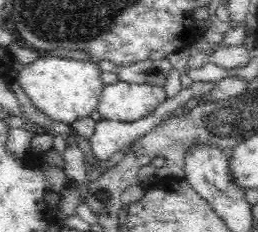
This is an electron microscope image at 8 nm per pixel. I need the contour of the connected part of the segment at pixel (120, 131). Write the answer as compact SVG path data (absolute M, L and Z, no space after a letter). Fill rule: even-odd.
M177 94L175 99L169 97L151 115L133 123L101 119L96 122L95 133L89 137L91 142L90 152L100 161L109 159L115 151L123 149L127 144L133 143L135 139L143 137L149 130L157 127L159 125L158 121L167 119L168 115L181 103L183 103L181 95Z

